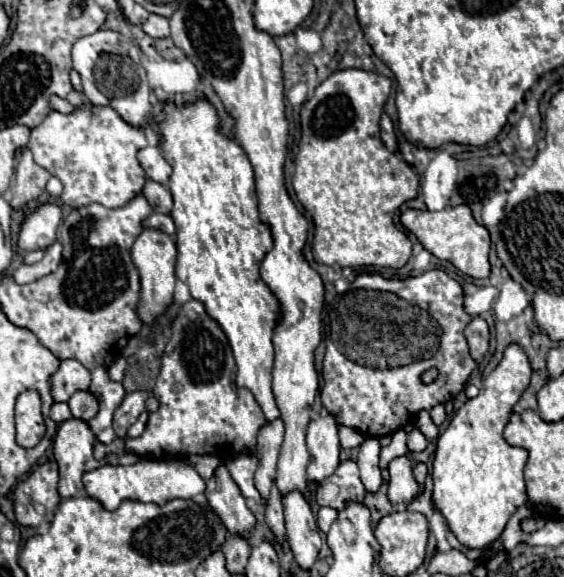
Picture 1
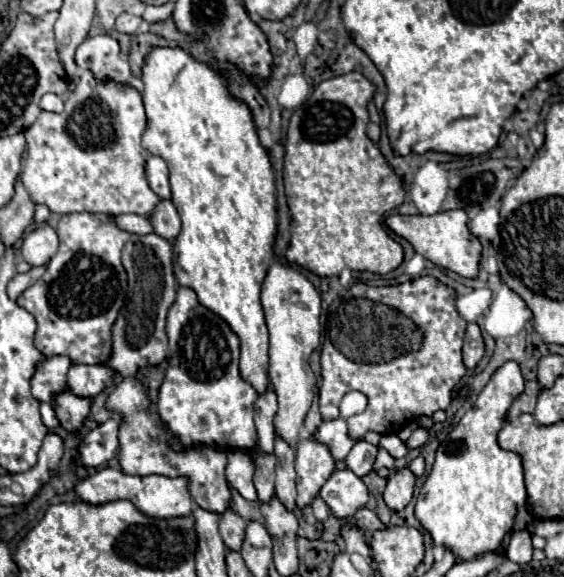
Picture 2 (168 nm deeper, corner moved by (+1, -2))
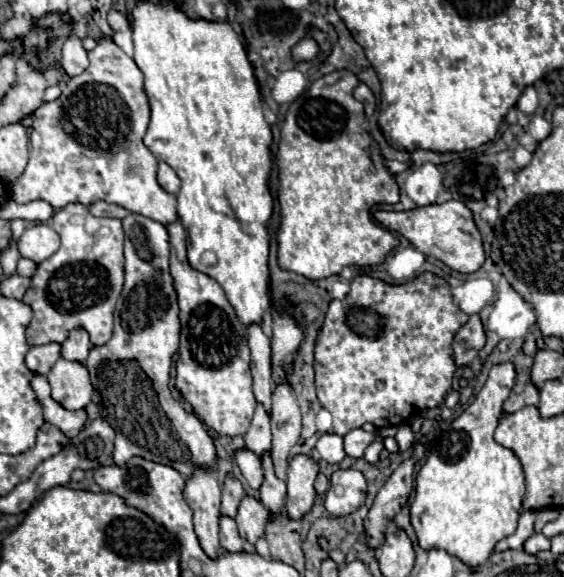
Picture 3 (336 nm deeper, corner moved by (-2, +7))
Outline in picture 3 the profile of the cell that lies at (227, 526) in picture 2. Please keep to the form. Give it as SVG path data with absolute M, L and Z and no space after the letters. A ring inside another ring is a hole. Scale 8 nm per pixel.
M228 476L224 486L222 486L222 508L220 508L220 514L236 518L236 512L238 512L238 506L240 506L242 498L244 498L242 484L234 476Z

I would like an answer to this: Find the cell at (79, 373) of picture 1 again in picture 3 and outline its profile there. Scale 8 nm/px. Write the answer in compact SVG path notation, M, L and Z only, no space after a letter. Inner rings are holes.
M44 344L44 346L32 346L30 352L26 354L26 366L34 374L46 376L56 360L60 358L60 344Z

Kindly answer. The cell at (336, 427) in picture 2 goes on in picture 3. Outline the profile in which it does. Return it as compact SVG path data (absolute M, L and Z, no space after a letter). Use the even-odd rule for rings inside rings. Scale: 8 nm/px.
M326 432L320 436L320 440L316 442L316 450L320 454L322 460L334 464L334 462L340 462L346 452L344 452L344 438L334 434L334 432Z

